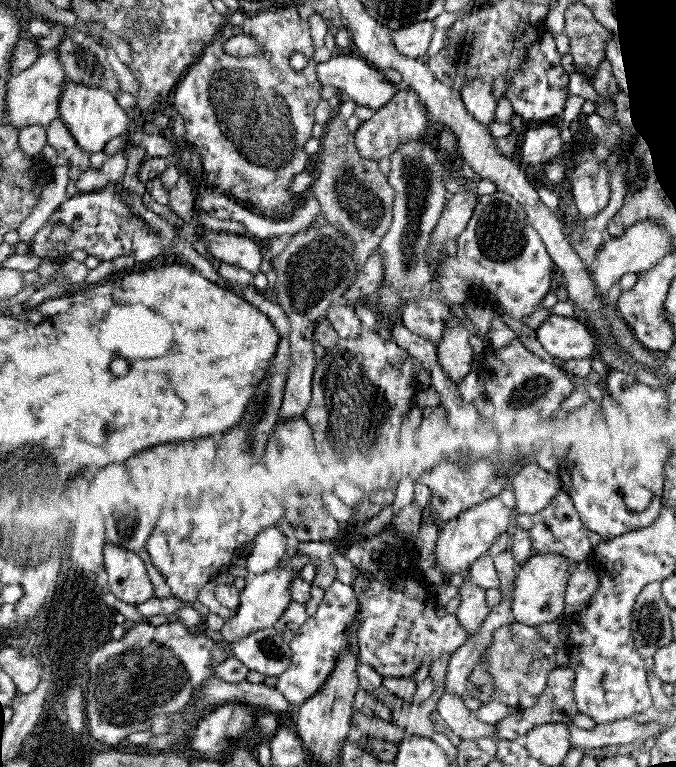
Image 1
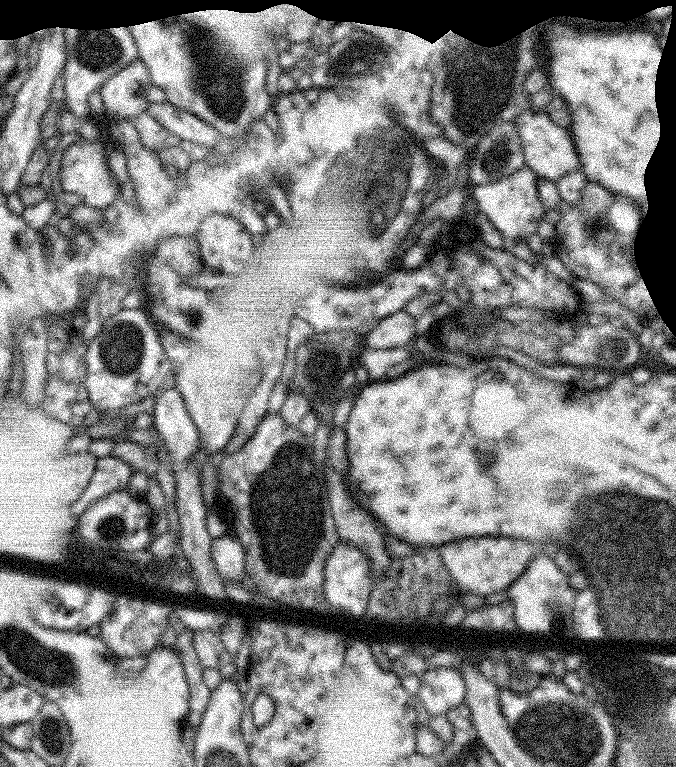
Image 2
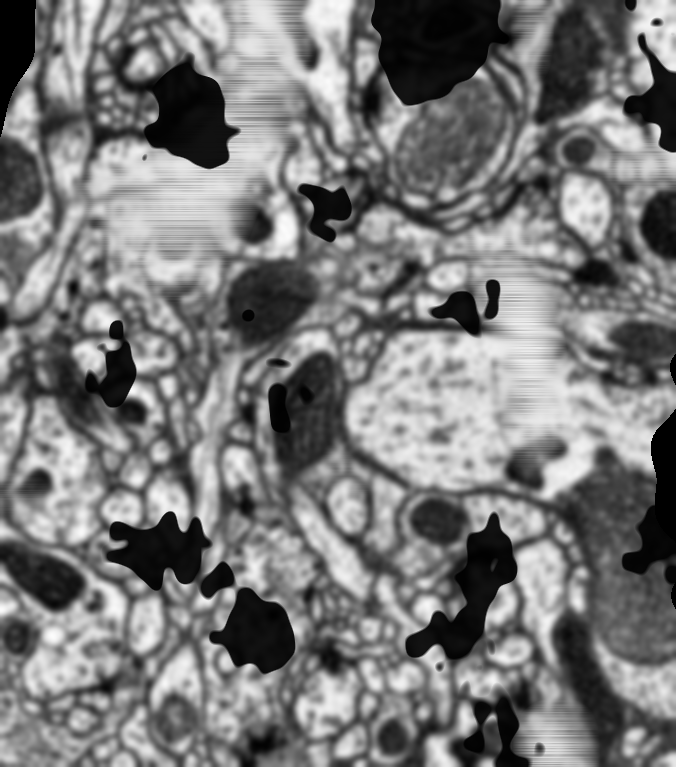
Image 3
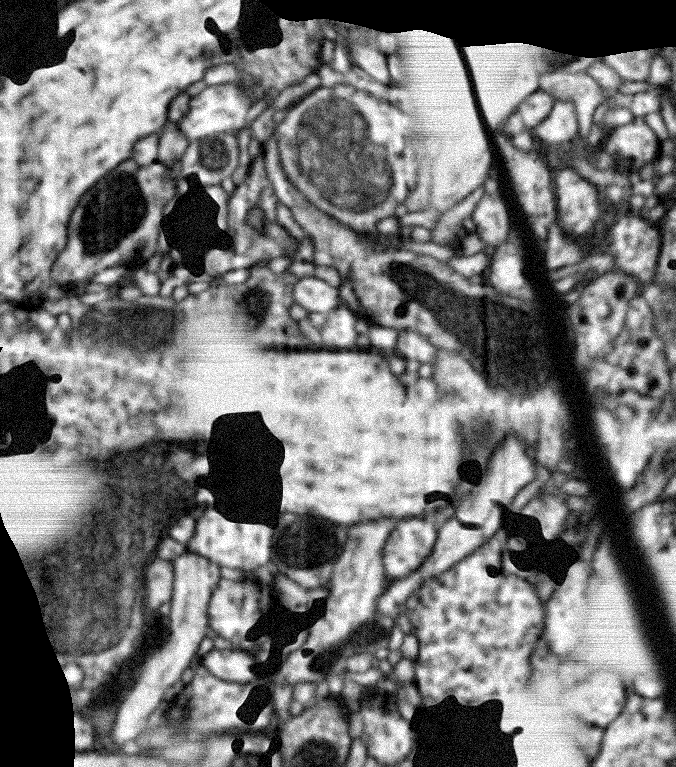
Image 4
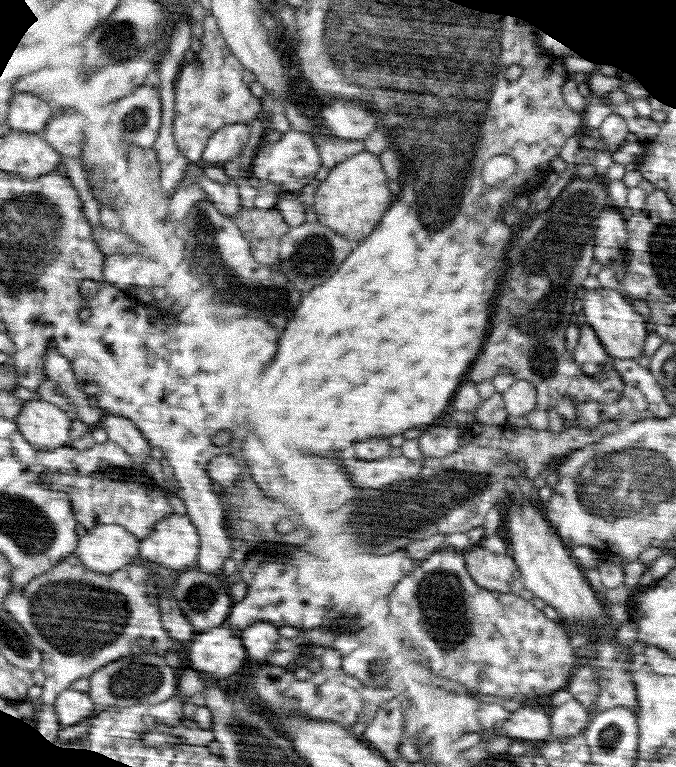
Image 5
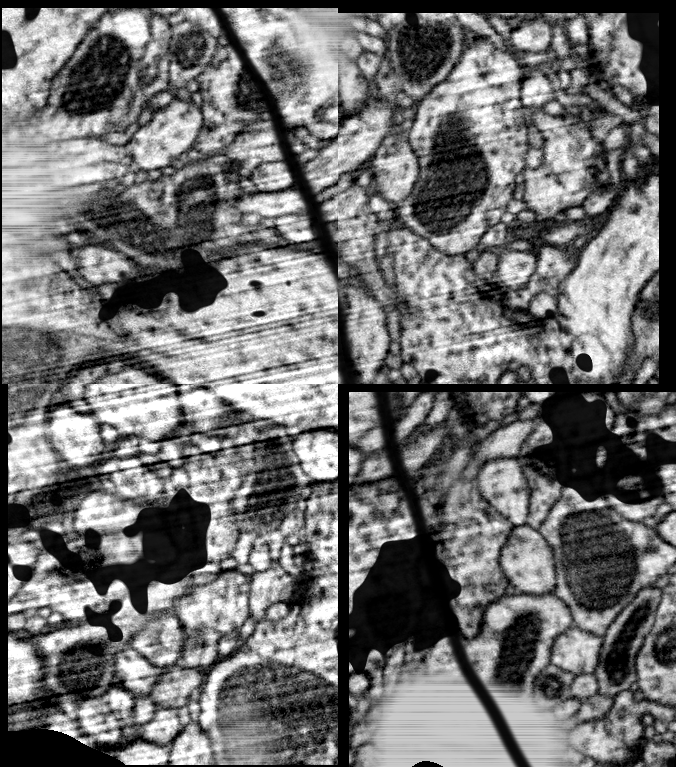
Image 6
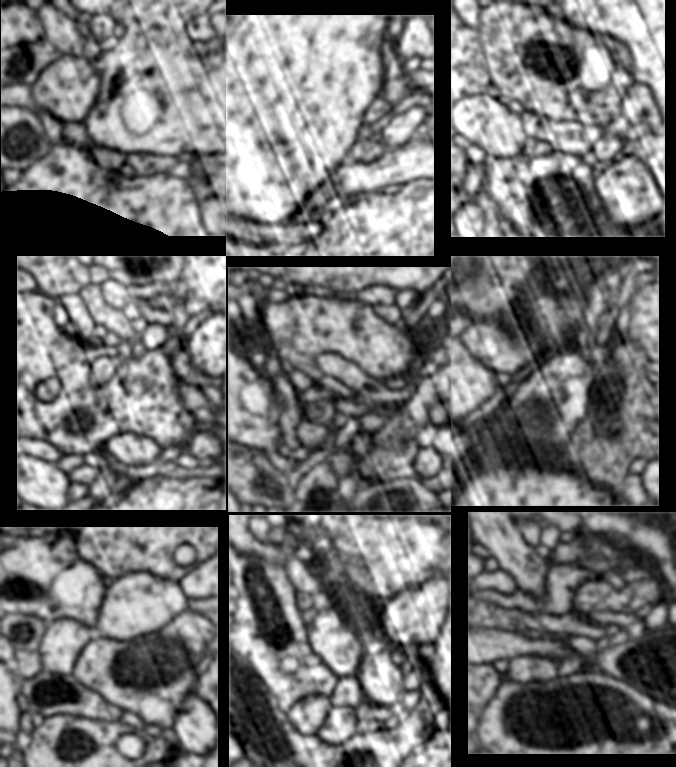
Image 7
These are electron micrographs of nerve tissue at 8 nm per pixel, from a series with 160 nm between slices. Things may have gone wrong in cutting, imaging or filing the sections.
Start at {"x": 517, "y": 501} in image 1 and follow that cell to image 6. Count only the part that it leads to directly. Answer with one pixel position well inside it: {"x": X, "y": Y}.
{"x": 527, "y": 560}

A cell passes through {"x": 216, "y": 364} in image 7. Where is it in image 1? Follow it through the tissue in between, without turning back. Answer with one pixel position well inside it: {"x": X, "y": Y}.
{"x": 291, "y": 460}

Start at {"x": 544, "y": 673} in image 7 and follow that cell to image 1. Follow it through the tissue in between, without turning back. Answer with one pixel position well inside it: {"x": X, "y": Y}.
{"x": 403, "y": 118}

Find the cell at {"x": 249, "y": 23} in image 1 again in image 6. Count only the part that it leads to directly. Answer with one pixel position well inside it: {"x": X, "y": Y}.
{"x": 298, "y": 56}

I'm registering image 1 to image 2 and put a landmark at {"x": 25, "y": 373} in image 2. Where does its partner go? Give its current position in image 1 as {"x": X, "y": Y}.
{"x": 597, "y": 237}

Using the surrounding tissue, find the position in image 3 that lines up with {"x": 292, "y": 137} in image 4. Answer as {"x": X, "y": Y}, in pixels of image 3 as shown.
{"x": 510, "y": 126}

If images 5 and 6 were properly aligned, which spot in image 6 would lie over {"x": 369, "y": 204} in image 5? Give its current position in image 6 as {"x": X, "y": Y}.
{"x": 146, "y": 384}

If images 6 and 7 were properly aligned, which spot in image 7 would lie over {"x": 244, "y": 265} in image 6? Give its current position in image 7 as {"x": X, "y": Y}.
{"x": 597, "y": 488}

